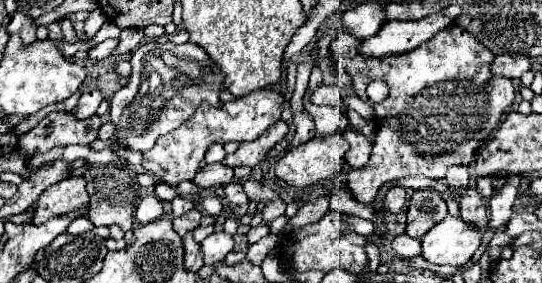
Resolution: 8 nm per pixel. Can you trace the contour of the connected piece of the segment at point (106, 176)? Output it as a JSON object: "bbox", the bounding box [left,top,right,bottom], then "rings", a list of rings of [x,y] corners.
{"bbox":[84,165,142,231],"rings":[[[112,165],[106,167],[90,167],[84,173],[86,191],[90,195],[90,221],[94,225],[112,225],[118,223],[124,231],[132,227],[134,211],[142,199],[142,187],[138,185],[132,169],[118,169]]]}

